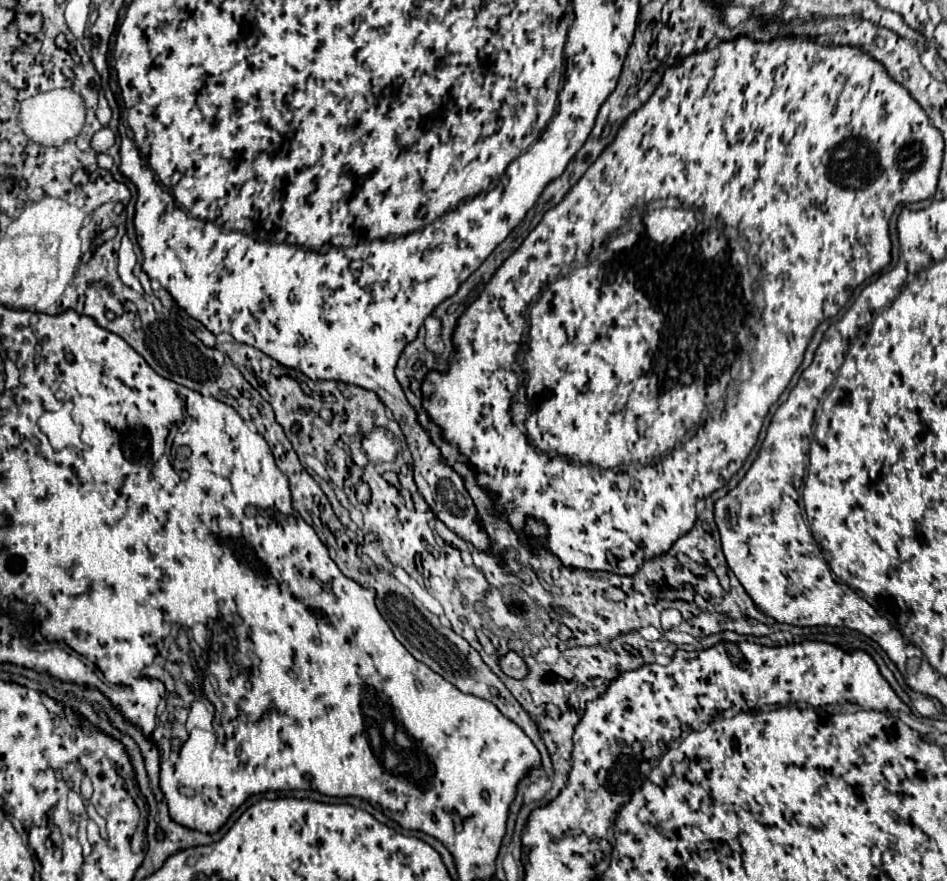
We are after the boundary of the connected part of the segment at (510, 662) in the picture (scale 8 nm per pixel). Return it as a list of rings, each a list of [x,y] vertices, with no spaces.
[[[507,652],[507,654],[499,656],[499,666],[501,666],[501,670],[503,670],[507,676],[511,676],[511,678],[523,678],[525,672],[527,672],[525,662],[523,662],[521,656],[515,654],[515,652]]]

